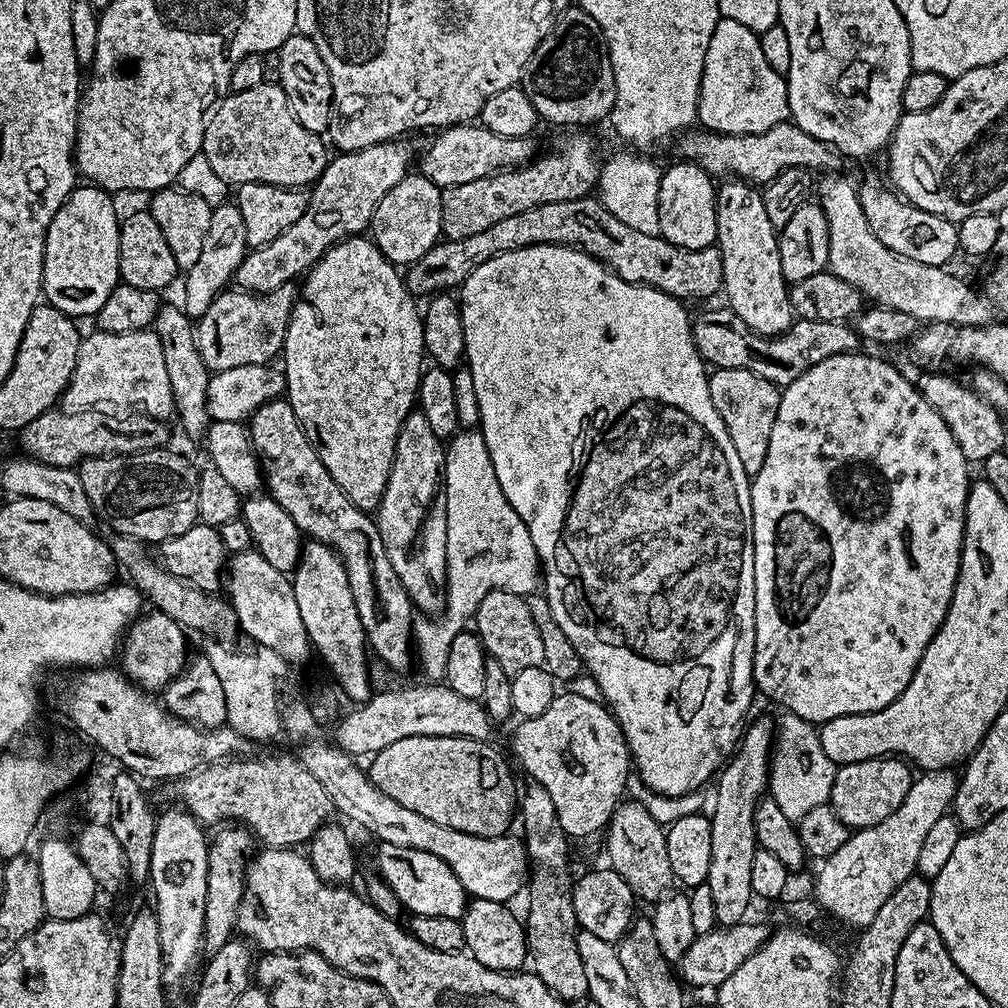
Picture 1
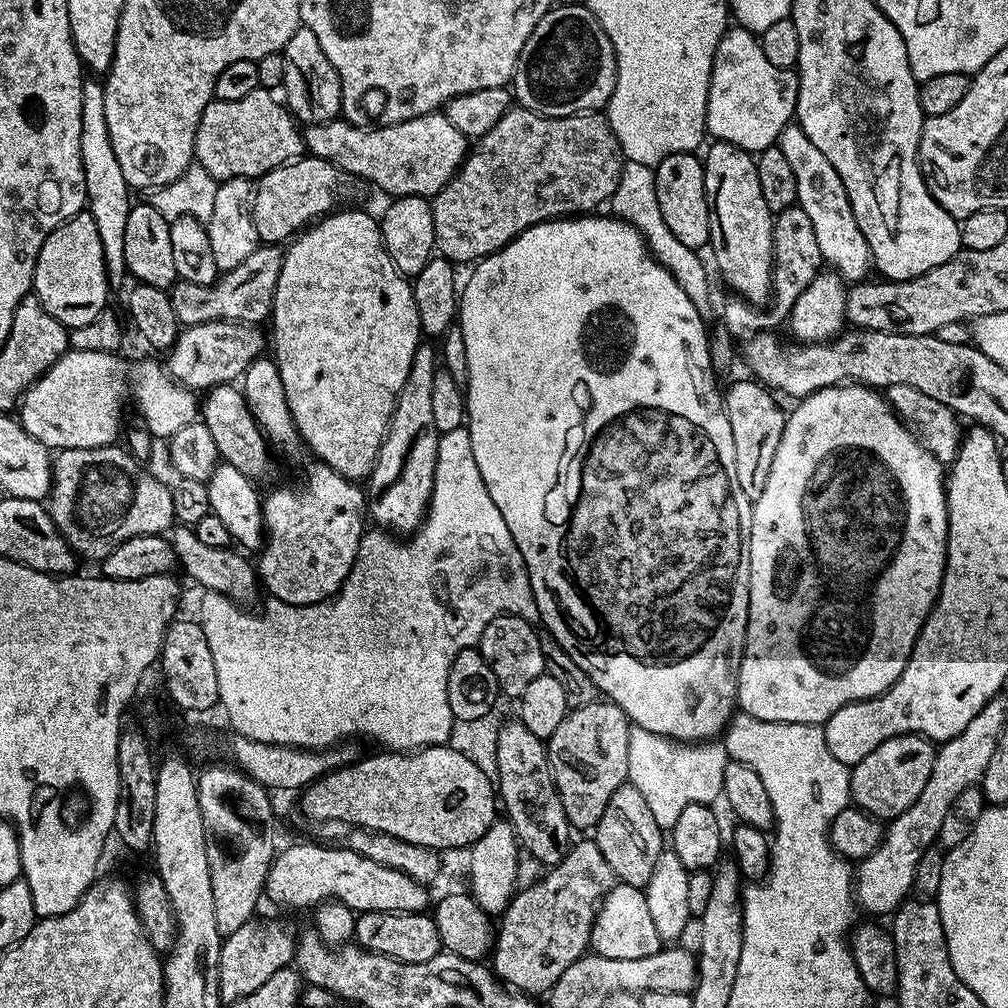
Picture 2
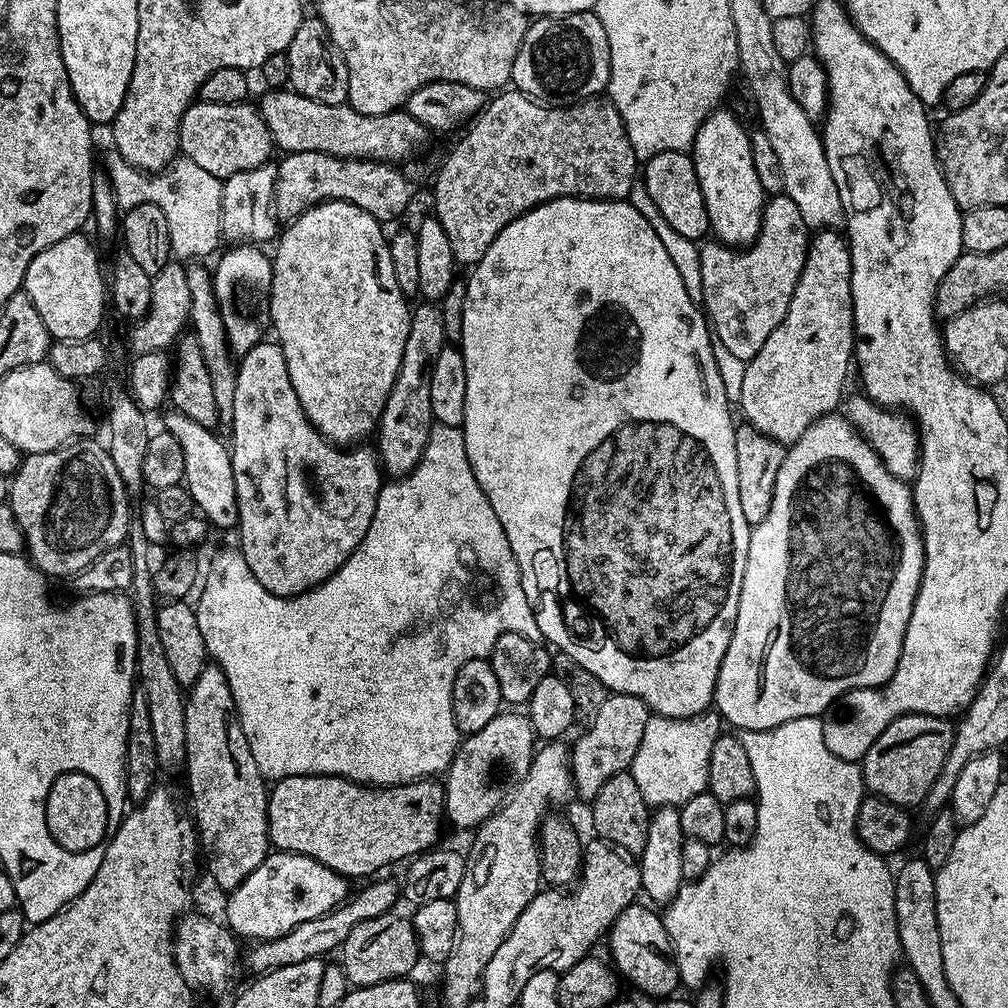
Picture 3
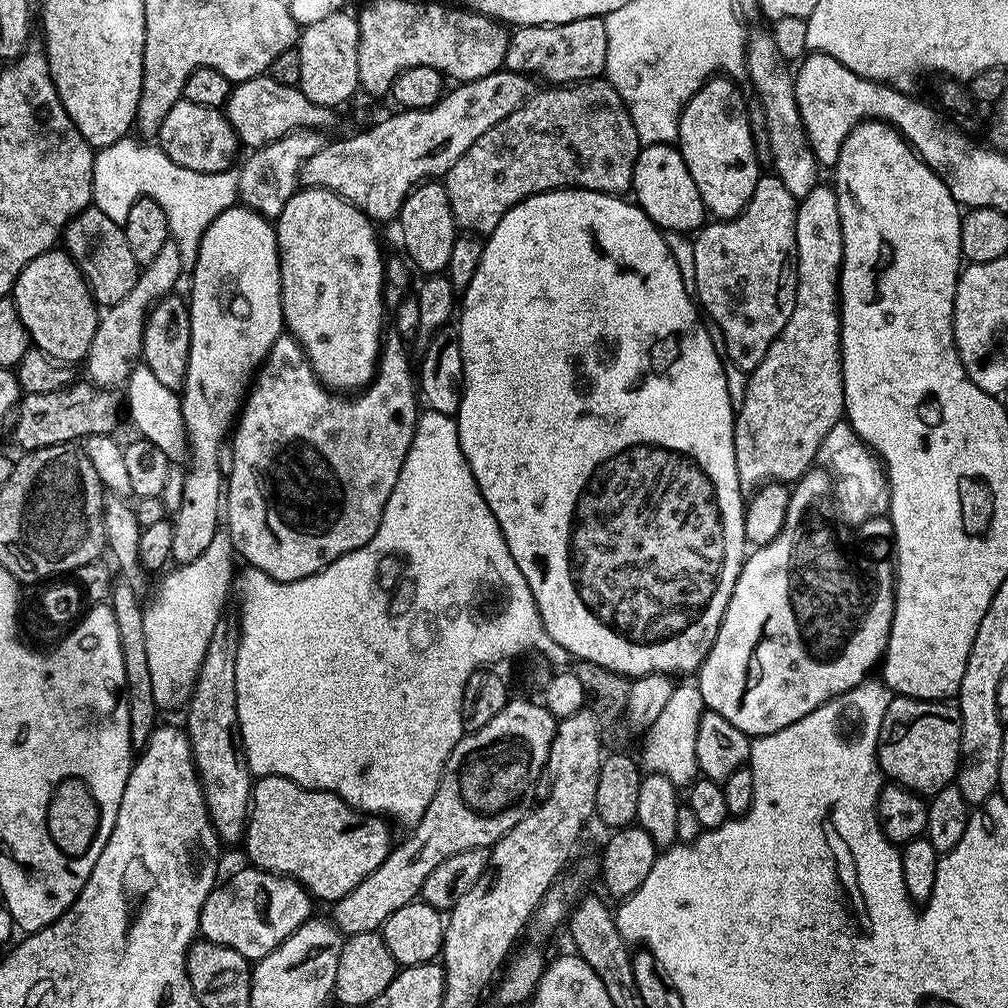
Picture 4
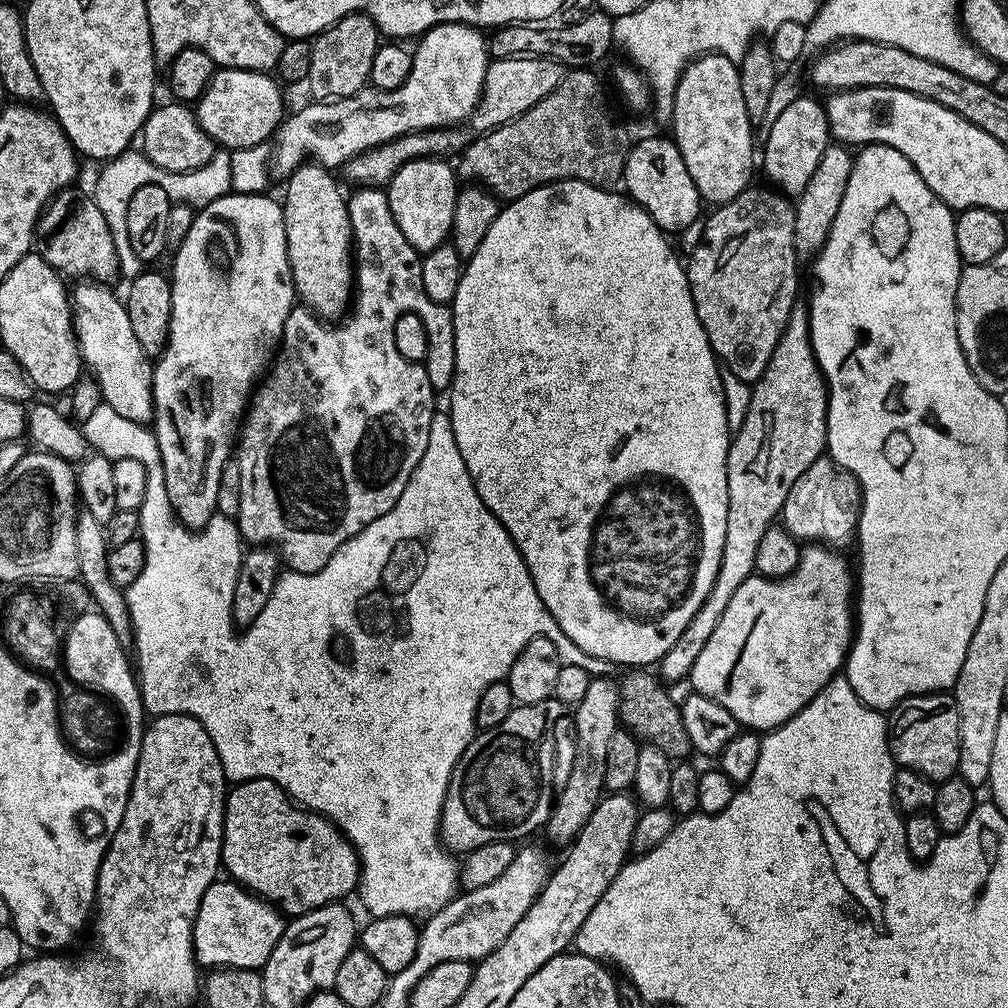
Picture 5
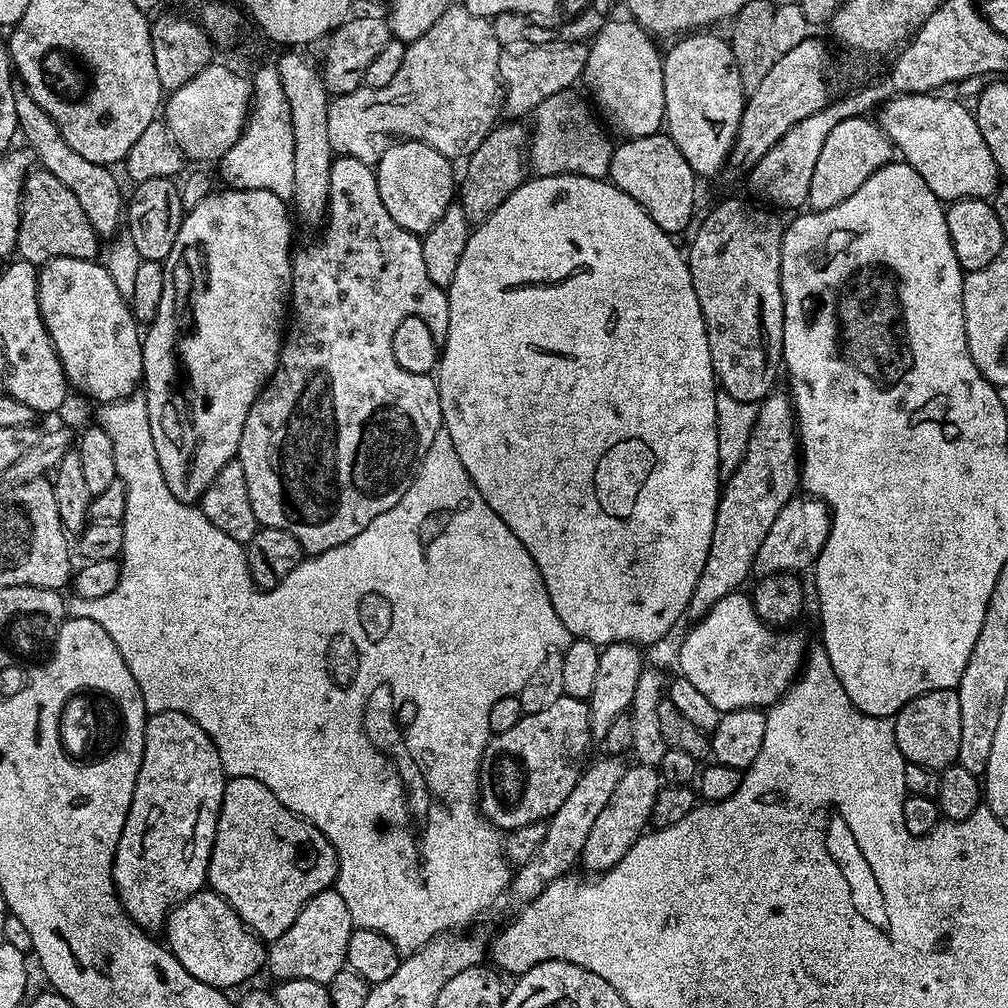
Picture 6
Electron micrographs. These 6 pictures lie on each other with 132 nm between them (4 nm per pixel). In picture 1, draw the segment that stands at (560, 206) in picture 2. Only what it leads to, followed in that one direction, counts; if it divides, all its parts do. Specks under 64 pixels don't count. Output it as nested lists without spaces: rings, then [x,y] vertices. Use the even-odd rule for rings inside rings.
[[[584,136],[574,137],[561,152],[539,160],[519,170],[490,176],[487,180],[475,180],[457,188],[443,189],[441,233],[450,240],[470,238],[470,234],[478,234],[494,226],[494,222],[510,218],[510,214],[518,214],[546,202],[570,202],[570,198],[587,196],[597,187],[602,164],[599,159],[596,161],[595,146]]]

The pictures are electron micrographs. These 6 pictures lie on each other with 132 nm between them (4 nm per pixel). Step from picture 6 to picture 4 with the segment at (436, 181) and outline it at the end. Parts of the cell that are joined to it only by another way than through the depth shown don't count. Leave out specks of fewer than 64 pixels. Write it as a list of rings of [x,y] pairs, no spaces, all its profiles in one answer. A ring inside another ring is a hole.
[[[421,182],[413,188],[406,198],[398,217],[400,236],[404,239],[404,248],[408,251],[407,259],[417,264],[424,274],[440,274],[450,262],[450,250],[454,250],[454,242],[458,235],[456,219],[450,210],[450,198],[446,194],[443,183]]]

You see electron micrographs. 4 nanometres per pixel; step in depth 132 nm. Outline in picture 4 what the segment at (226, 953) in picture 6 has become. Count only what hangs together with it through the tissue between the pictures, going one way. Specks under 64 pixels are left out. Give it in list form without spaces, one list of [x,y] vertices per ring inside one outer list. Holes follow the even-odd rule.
[[[247,866],[228,881],[217,883],[200,911],[199,935],[205,940],[230,946],[250,962],[266,958],[290,934],[313,915],[313,897],[290,876],[268,872],[265,868]]]

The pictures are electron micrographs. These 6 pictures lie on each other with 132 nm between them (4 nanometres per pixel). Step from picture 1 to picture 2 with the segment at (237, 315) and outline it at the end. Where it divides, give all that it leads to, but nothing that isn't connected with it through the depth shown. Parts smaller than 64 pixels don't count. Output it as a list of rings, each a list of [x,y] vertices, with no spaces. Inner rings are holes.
[[[211,320],[184,328],[167,353],[168,375],[176,383],[193,390],[207,390],[239,381],[246,369],[265,355],[266,340],[260,337],[260,331],[259,327],[236,324],[232,320]]]

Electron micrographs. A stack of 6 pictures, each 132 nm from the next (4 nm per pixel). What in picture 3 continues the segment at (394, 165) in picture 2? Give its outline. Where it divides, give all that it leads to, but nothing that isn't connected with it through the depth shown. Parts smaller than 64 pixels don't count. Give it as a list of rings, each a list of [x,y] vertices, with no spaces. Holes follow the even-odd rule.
[[[268,90],[265,96],[258,100],[260,116],[266,122],[266,130],[270,130],[273,145],[281,148],[281,153],[290,152],[321,152],[347,160],[382,160],[386,164],[399,165],[400,160],[408,160],[416,156],[428,144],[430,133],[423,128],[414,118],[410,118],[407,110],[397,110],[371,116],[370,114],[358,114],[345,102],[342,104],[327,104],[326,102],[314,102],[314,98],[306,98],[302,94],[291,90]]]

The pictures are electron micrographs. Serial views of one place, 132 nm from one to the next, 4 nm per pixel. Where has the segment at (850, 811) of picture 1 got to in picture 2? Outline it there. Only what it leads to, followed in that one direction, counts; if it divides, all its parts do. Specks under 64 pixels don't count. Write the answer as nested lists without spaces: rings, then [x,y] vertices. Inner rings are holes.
[[[895,736],[882,742],[882,746],[870,750],[862,762],[851,765],[851,803],[881,822],[895,820],[918,802],[930,778],[930,770],[934,770],[935,757],[933,741],[922,736]]]

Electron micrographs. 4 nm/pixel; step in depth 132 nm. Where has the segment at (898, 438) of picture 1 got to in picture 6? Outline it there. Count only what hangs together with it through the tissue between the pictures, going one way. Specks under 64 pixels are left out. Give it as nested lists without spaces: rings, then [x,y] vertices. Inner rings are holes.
[[[737,590],[726,594],[710,611],[691,625],[692,629],[684,636],[680,644],[679,675],[685,676],[701,694],[706,694],[710,702],[721,714],[733,712],[739,708],[759,708],[767,710],[777,700],[788,693],[796,683],[806,659],[806,643],[796,630],[777,630],[769,628],[758,618],[751,599]]]

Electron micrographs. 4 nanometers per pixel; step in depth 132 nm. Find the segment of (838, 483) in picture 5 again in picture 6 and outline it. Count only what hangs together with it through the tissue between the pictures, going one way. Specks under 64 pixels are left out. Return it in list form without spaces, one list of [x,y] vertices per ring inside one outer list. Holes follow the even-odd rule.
[[[800,496],[793,497],[786,506],[778,512],[777,518],[770,526],[770,534],[766,534],[766,539],[758,548],[758,554],[755,555],[753,573],[757,577],[769,576],[776,572],[803,572],[802,570],[811,569],[817,560],[818,554],[821,553],[822,546],[825,545],[829,538],[829,526],[832,525],[831,512],[827,504],[815,498],[803,498]]]

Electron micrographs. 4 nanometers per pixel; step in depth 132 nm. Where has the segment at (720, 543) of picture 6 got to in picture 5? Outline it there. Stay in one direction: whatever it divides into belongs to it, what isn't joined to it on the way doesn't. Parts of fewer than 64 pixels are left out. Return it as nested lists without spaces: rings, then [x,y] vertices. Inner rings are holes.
[[[798,302],[792,308],[790,318],[782,330],[782,338],[778,338],[778,346],[774,346],[774,354],[770,354],[770,362],[762,374],[762,378],[752,385],[750,406],[746,410],[746,418],[742,426],[732,437],[728,465],[730,466],[730,532],[728,552],[725,554],[723,579],[719,582],[705,609],[700,613],[693,630],[677,646],[662,663],[654,669],[654,687],[657,693],[668,694],[675,688],[689,683],[694,666],[702,656],[706,646],[710,646],[710,638],[714,638],[714,630],[718,630],[718,622],[722,622],[722,614],[726,614],[726,602],[738,591],[738,586],[746,582],[756,572],[758,545],[762,542],[762,534],[773,527],[774,521],[781,515],[783,503],[794,482],[807,470],[815,459],[826,452],[826,418],[828,417],[828,387],[824,383],[824,375],[820,373],[818,362],[814,358],[814,350],[810,342],[810,322],[808,309]]]

